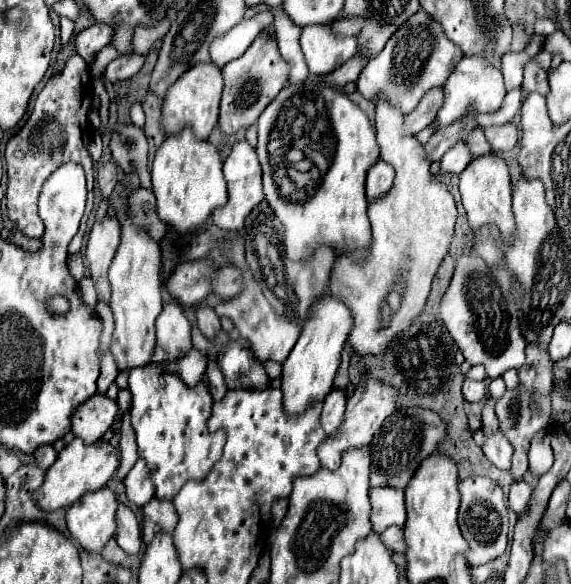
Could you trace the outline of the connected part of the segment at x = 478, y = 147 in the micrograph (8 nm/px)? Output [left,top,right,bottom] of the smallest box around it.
[466,128,492,158]

